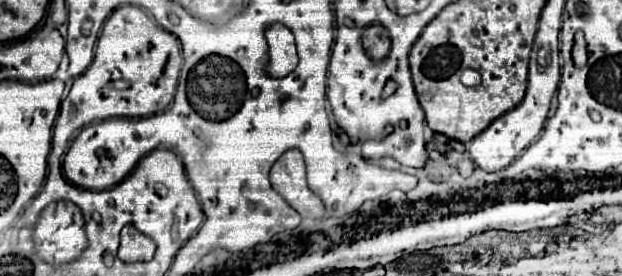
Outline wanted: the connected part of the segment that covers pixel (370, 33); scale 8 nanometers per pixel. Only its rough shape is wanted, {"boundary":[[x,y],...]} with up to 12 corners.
{"boundary":[[372,24],[362,32],[364,50],[374,62],[390,52],[388,30]]}

